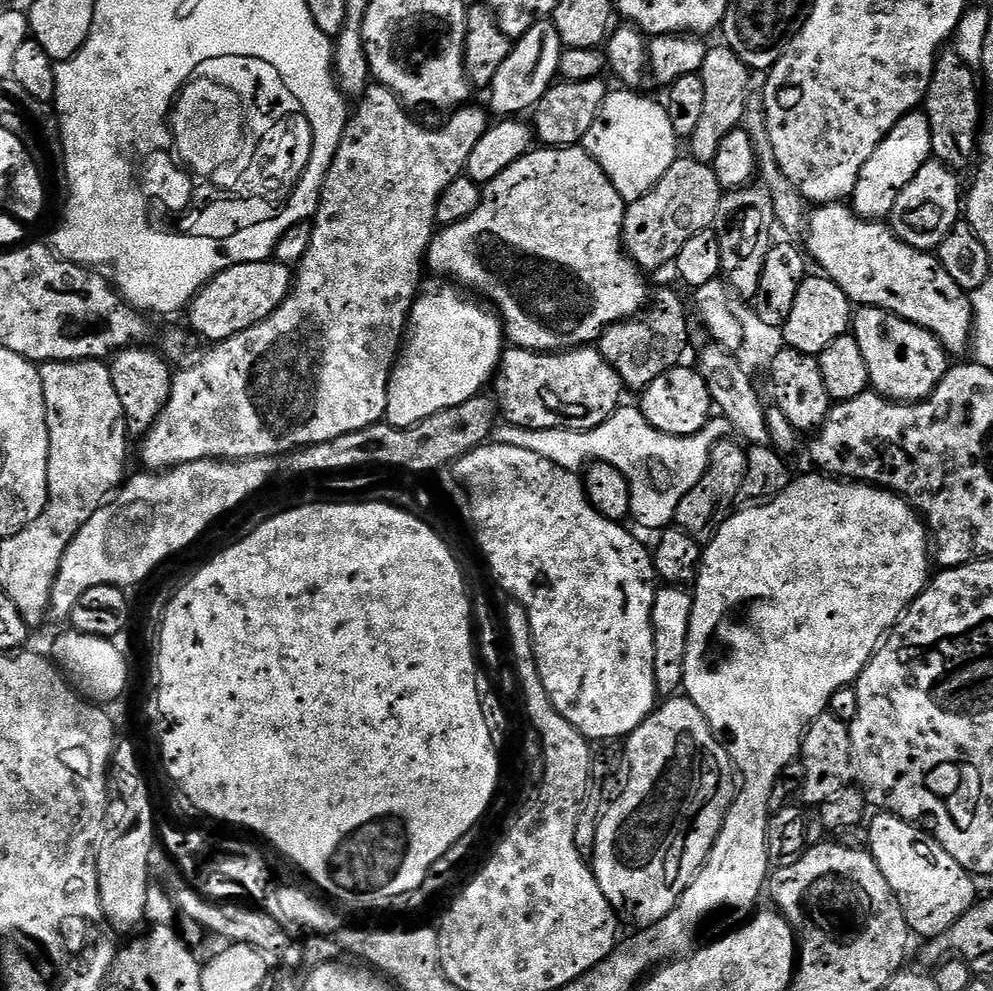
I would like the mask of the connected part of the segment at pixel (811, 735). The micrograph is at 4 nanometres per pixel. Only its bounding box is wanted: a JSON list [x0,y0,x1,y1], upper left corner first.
[799,714,854,806]

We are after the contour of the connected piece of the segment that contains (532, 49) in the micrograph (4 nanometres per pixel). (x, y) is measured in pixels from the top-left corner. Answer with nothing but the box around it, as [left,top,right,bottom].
[490,19,561,118]

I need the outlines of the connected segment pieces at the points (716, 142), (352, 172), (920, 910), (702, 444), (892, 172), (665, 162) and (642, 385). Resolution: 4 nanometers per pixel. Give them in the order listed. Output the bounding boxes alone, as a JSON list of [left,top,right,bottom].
[[690,50,750,164],[139,83,490,470],[867,812,977,938],[490,406,729,530],[850,110,933,221],[582,90,678,202],[598,288,688,394]]

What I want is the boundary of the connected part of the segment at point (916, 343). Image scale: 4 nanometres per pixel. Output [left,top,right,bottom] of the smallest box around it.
[851,307,950,402]

